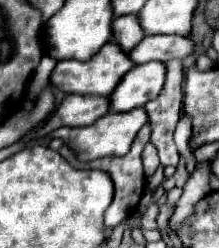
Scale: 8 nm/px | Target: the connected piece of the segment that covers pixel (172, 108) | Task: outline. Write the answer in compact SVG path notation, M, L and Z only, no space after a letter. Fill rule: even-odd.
M178 58L168 60L164 86L162 86L158 98L146 102L146 106L144 106L150 126L152 126L150 142L158 148L162 166L170 166L170 164L176 166L178 158L180 158L172 134L174 134L174 128L182 114L182 80L184 80L182 60L178 60Z

